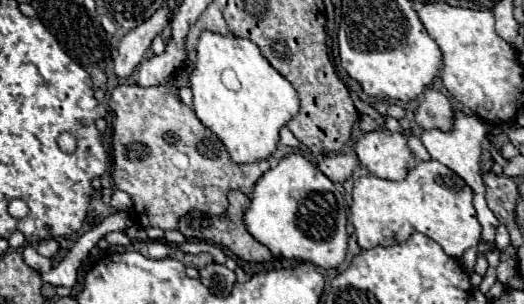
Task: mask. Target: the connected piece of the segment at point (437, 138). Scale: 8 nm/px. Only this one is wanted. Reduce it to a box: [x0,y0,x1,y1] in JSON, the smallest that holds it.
[421,109,499,241]

